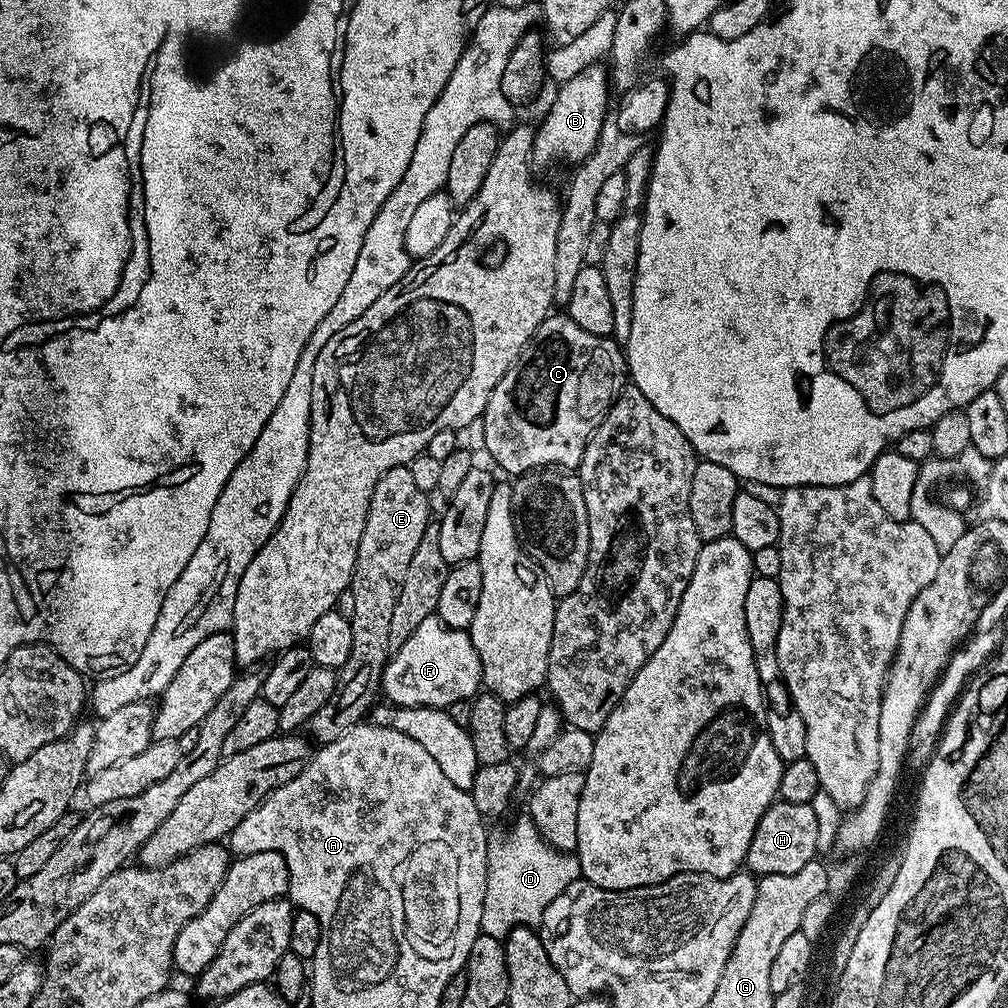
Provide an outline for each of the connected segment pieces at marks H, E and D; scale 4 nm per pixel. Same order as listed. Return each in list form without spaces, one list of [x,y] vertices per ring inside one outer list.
[[[777,799],[766,810],[766,814],[762,814],[754,830],[754,838],[750,838],[746,868],[757,878],[770,874],[798,874],[806,862],[817,859],[819,852],[818,817],[810,804]]]
[[[408,466],[391,468],[386,474],[382,474],[378,486],[374,486],[366,526],[358,542],[356,568],[352,572],[350,585],[354,596],[354,614],[351,620],[354,643],[350,646],[350,658],[346,658],[346,662],[338,670],[336,689],[334,694],[330,694],[330,702],[326,702],[326,706],[322,706],[322,710],[318,710],[318,714],[314,714],[314,718],[310,718],[306,725],[307,735],[317,745],[338,742],[338,738],[342,738],[346,730],[361,723],[371,713],[381,695],[384,666],[390,655],[390,618],[393,617],[393,609],[397,605],[410,558],[418,549],[418,542],[430,523],[428,500],[429,493],[418,488],[412,469]]]
[[[522,816],[509,830],[502,842],[496,843],[488,849],[488,869],[492,871],[487,878],[486,898],[480,930],[483,935],[498,938],[503,941],[510,930],[519,927],[537,927],[541,916],[545,913],[546,906],[550,904],[566,888],[578,879],[581,879],[581,864],[575,853],[565,853],[550,847],[541,837],[534,826],[531,817]]]

